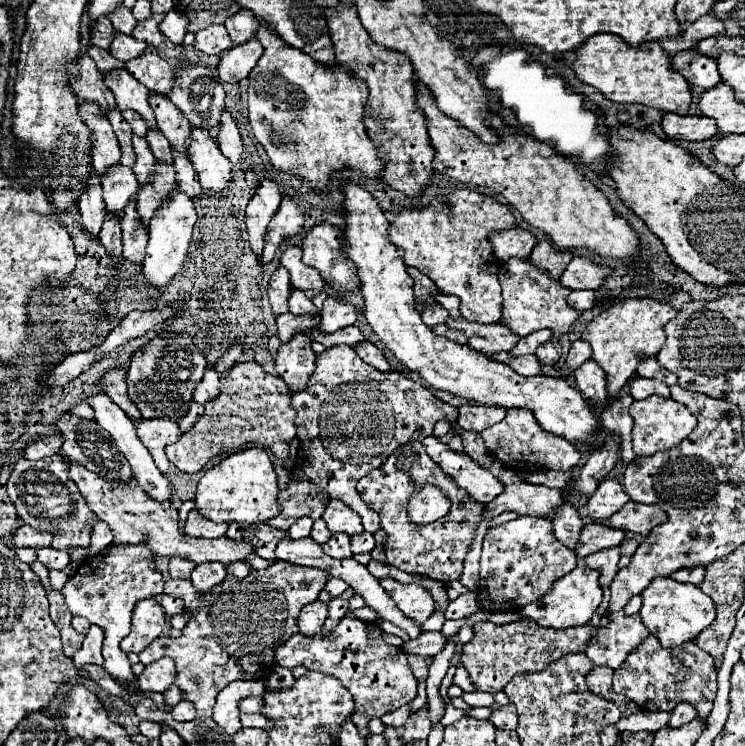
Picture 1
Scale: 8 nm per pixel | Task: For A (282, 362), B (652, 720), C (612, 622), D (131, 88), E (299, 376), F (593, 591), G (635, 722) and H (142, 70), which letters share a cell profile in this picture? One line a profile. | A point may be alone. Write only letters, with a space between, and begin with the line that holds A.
A E
B G
C
D
F
H

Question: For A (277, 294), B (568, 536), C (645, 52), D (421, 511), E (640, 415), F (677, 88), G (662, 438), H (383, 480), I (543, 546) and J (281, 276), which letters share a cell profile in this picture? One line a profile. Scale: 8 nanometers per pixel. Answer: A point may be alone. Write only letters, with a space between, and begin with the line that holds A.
A J
B
C F
D
E G
H
I

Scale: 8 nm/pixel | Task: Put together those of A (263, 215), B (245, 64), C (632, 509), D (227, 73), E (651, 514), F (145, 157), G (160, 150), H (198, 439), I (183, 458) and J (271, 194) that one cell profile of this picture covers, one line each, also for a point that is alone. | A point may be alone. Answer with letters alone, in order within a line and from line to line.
A J
B D
C E
F
G
H I

